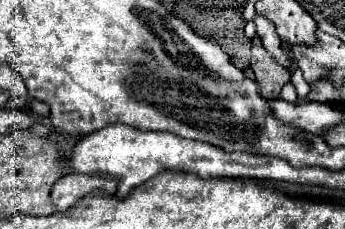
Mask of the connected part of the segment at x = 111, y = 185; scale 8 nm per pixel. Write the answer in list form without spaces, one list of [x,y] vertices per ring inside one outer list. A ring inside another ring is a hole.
[[[63,175],[59,181],[55,181],[51,191],[51,203],[55,207],[55,213],[69,213],[83,197],[91,193],[107,193],[115,195],[115,181],[95,175]]]

